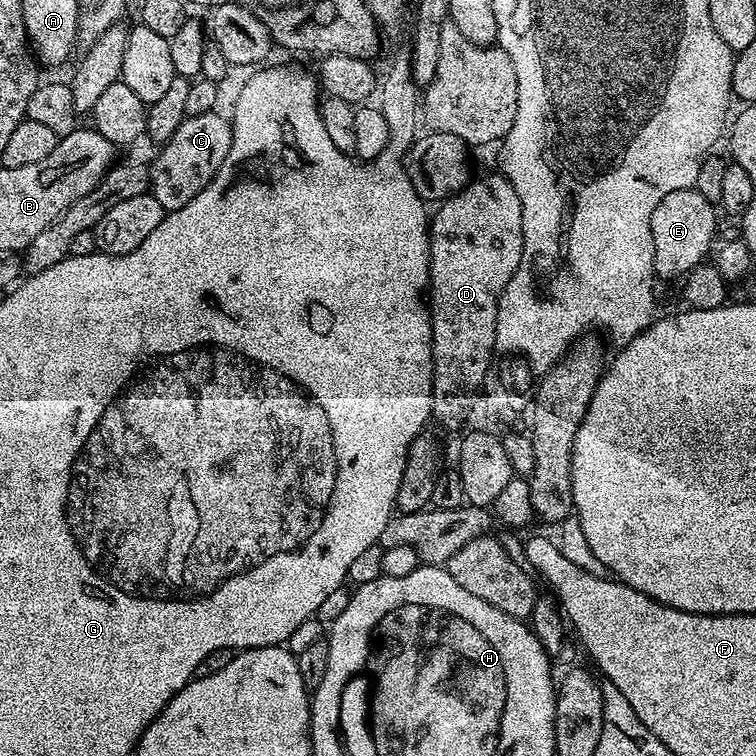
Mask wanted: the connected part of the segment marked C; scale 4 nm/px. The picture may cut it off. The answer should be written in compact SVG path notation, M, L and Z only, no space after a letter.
M215 110L197 116L185 115L178 130L174 130L150 165L150 195L158 198L165 213L186 206L186 202L190 202L190 198L199 194L211 182L214 174L218 174L226 154L230 154L232 121L227 115L219 114Z

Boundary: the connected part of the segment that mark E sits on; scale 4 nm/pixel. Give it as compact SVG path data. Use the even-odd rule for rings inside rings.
M695 188L686 190L674 190L674 194L666 194L658 206L654 206L654 214L650 218L650 234L654 238L654 266L656 267L655 275L664 280L683 278L689 272L709 259L713 251L714 243L712 239L716 236L716 212L713 201L702 198L702 194Z

